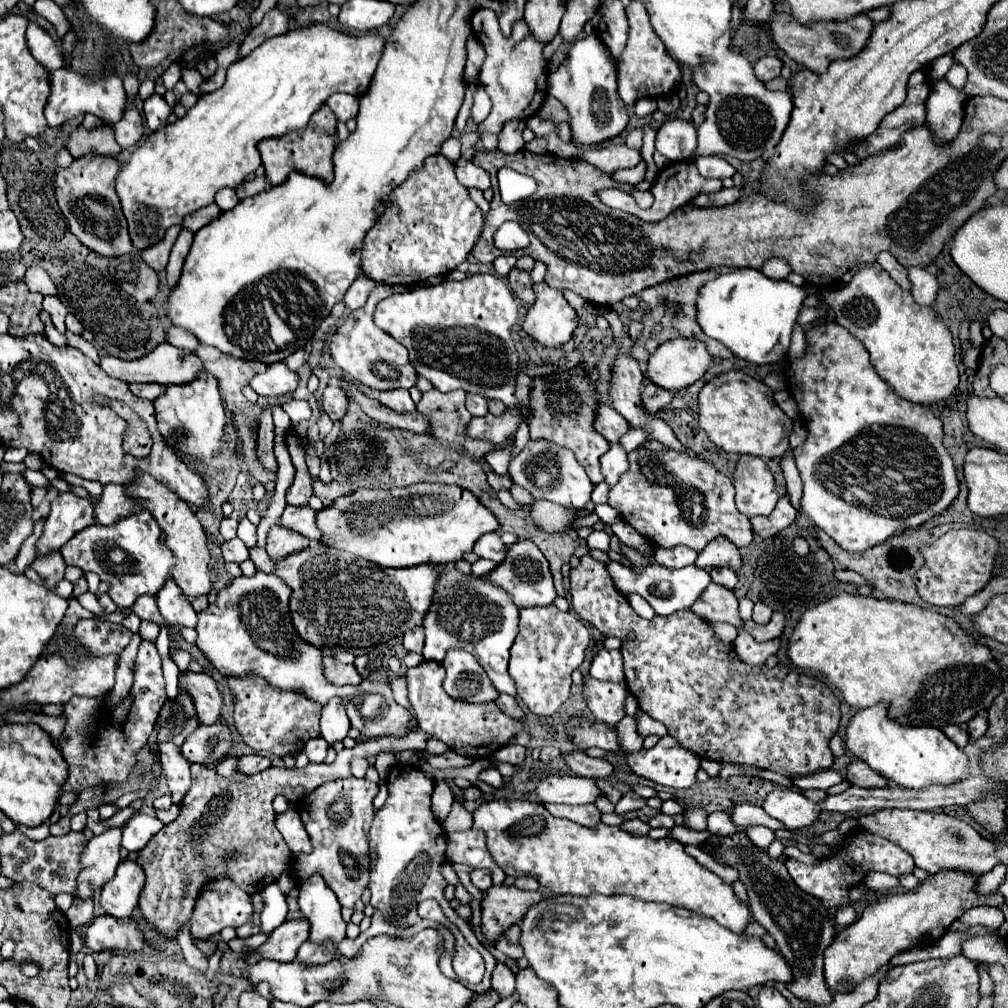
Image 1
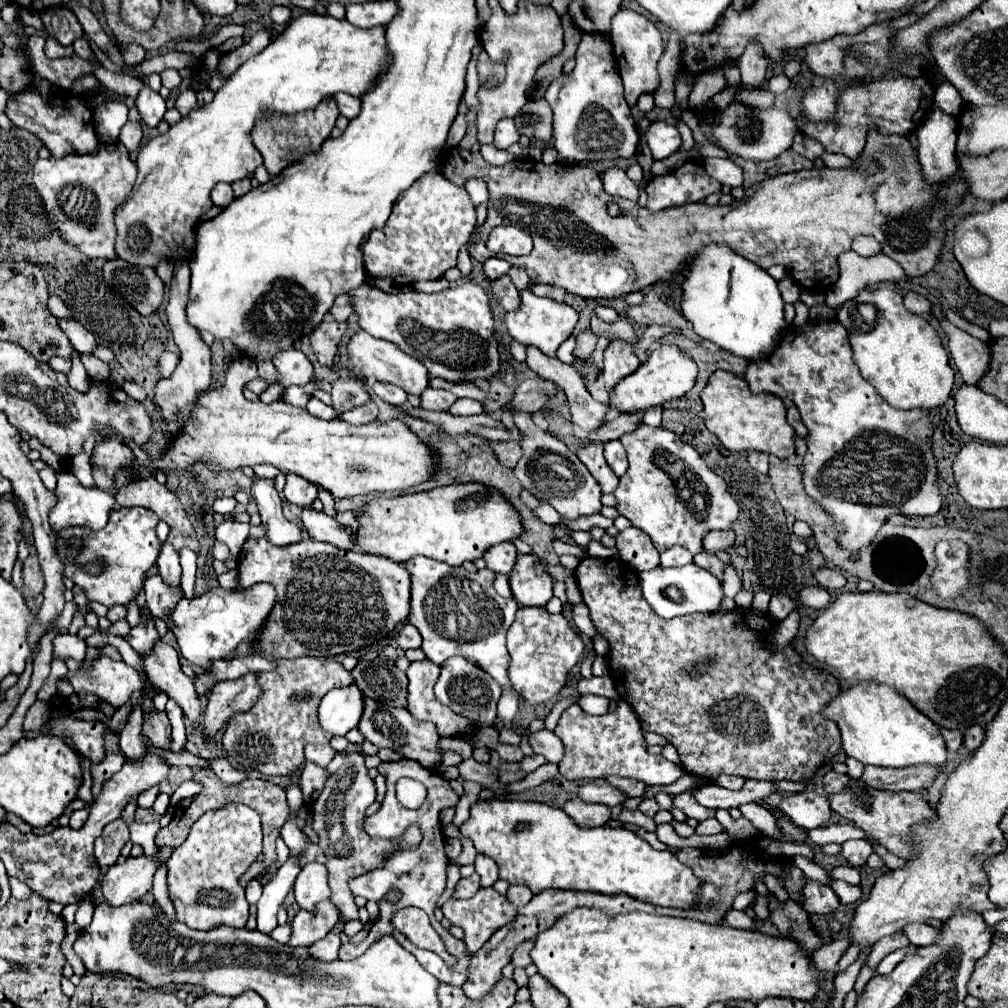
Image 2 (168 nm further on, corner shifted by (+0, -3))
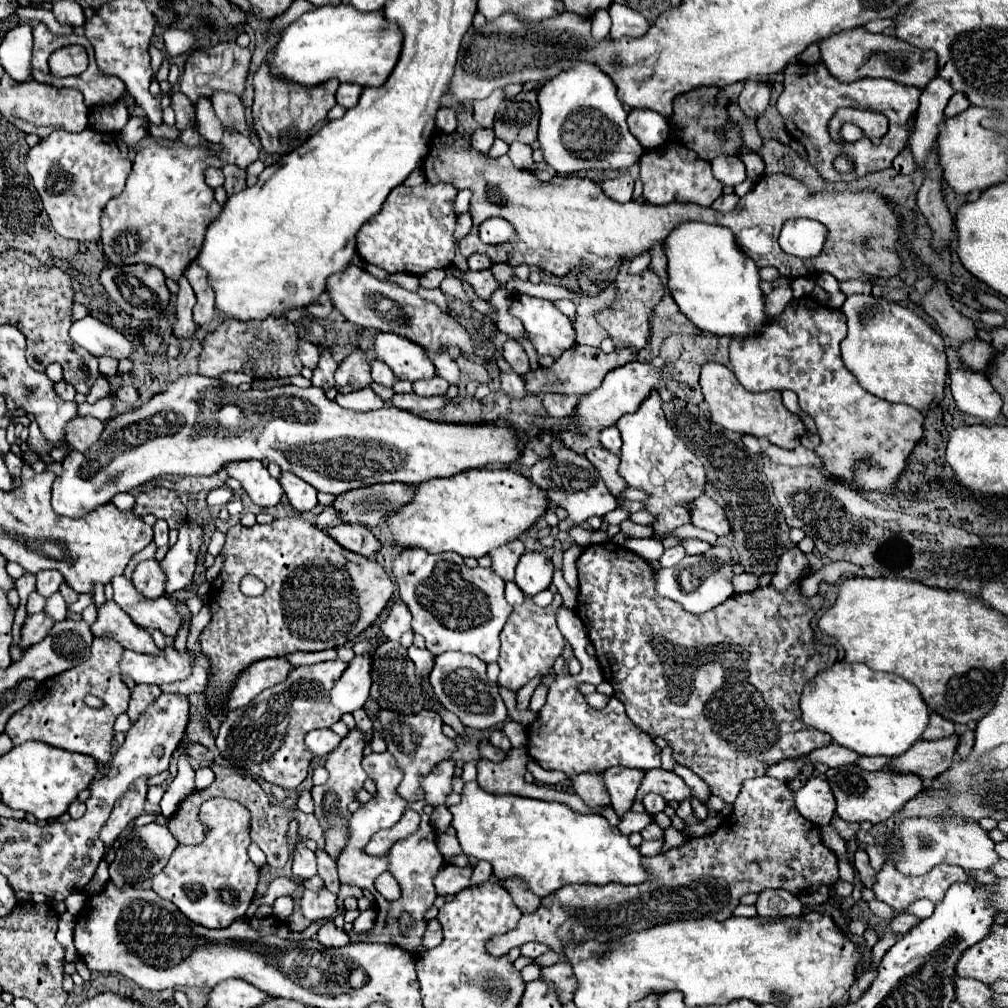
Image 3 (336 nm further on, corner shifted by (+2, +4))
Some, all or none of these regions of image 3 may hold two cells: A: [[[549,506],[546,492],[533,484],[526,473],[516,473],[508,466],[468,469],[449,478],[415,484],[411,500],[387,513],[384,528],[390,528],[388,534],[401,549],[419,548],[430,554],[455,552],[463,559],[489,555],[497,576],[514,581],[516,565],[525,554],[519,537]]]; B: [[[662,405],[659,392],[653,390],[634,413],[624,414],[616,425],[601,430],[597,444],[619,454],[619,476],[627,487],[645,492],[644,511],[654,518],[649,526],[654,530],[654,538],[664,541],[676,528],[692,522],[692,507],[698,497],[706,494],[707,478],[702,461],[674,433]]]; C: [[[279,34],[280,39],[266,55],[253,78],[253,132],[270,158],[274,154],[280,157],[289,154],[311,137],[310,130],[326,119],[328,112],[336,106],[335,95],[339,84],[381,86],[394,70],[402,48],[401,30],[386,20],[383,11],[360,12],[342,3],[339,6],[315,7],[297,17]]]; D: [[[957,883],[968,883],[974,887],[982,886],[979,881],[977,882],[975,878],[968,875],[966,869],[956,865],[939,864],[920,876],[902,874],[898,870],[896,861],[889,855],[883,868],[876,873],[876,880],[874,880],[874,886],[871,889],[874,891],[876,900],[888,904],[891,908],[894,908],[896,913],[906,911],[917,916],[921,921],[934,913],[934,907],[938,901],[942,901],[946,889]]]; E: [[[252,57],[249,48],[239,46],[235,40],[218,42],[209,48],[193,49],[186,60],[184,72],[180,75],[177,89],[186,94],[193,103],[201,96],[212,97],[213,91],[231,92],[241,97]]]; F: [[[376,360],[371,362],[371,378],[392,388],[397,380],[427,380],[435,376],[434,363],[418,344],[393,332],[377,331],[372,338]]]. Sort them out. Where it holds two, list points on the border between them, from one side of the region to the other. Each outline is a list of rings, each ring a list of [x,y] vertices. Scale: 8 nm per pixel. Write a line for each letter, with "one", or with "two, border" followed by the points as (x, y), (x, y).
A: two, border (518, 538), (510, 538), (505, 543), (495, 547), (489, 554)
B: two, border (616, 425), (615, 427), (622, 440), (620, 455)
C: two, border (271, 50), (268, 71), (273, 76), (305, 87), (331, 78), (336, 78), (340, 83)
D: two, border (934, 905), (927, 898), (923, 897), (914, 901), (906, 910)
E: one
F: two, border (377, 359), (385, 363), (397, 379)

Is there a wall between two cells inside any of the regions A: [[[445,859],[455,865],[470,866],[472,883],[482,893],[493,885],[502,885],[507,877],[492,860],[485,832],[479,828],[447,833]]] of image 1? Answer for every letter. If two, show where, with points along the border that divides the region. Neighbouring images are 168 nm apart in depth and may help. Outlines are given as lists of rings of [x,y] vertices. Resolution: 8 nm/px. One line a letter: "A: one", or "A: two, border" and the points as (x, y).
A: two, border (472, 869), (486, 868), (490, 872), (493, 884)

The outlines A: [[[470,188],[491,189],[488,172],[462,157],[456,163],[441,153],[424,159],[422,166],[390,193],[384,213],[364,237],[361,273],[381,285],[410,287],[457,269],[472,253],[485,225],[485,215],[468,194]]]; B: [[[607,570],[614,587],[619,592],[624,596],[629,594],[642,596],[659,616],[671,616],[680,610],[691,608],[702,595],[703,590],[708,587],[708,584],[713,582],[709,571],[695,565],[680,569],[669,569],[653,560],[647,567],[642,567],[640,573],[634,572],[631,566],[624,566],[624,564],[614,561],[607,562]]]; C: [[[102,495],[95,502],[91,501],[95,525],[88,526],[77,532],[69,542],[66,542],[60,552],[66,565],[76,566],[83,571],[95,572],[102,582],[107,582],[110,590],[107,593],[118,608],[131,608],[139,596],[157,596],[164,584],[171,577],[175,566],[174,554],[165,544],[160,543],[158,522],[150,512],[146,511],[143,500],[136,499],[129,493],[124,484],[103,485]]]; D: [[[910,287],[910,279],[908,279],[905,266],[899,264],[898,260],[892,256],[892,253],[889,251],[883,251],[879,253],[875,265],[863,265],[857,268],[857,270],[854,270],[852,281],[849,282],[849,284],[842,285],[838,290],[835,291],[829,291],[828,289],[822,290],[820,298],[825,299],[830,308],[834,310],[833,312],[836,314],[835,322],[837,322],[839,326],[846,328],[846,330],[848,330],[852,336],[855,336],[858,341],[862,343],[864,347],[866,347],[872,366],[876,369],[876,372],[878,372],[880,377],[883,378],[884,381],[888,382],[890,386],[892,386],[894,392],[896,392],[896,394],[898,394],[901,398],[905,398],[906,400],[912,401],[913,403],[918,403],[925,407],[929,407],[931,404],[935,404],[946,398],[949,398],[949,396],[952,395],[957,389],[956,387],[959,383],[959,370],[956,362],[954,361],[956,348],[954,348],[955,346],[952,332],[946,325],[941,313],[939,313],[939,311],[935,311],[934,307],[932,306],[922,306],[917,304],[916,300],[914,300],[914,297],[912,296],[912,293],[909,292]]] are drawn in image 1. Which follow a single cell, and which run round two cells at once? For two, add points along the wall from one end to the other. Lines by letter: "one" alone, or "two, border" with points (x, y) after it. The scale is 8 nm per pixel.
A: two, border (455, 163), (455, 176), (467, 188)
B: one
C: two, border (145, 511), (138, 511), (127, 515), (108, 526), (95, 525)
D: two, border (875, 264), (880, 266), (903, 289), (908, 291)

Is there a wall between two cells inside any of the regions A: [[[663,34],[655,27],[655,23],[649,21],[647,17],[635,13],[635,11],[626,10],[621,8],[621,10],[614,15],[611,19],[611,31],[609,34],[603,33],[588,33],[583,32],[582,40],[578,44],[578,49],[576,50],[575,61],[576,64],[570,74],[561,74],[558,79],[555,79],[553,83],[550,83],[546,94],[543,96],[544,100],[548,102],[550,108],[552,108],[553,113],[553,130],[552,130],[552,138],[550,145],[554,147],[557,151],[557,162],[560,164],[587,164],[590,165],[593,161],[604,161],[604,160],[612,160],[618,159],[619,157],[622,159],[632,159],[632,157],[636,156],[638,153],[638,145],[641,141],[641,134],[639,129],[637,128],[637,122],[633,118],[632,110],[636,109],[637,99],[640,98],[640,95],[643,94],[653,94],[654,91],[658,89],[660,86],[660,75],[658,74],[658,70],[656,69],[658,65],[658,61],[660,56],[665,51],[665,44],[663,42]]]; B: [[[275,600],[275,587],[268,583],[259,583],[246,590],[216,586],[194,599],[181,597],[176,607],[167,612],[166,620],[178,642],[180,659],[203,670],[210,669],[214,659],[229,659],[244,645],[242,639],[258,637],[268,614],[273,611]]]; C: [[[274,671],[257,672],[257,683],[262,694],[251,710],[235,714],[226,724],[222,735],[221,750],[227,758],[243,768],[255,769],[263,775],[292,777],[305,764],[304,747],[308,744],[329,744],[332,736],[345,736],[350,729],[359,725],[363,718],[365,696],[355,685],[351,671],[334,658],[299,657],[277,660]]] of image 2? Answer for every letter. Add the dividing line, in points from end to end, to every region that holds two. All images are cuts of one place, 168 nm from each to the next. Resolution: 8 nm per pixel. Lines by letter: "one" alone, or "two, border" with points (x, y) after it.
A: two, border (609, 34), (612, 53), (622, 82), (622, 94), (633, 109)
B: one
C: two, border (353, 682), (332, 688), (320, 700), (318, 720), (331, 736)

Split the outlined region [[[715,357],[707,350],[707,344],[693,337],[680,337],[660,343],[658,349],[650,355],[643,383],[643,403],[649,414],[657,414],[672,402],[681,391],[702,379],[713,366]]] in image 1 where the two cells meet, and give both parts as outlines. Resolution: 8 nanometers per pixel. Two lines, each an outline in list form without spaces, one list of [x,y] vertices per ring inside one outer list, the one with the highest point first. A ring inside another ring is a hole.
[[[693,337],[674,338],[663,342],[663,344],[660,343],[658,349],[650,355],[645,378],[652,380],[652,383],[661,388],[666,388],[666,390],[681,391],[702,379],[714,362],[715,357],[708,352],[707,344],[703,341]]]
[[[645,378],[643,383],[643,403],[649,414],[657,414],[659,410],[669,405],[676,396],[677,391],[661,388],[652,383],[652,380]]]

